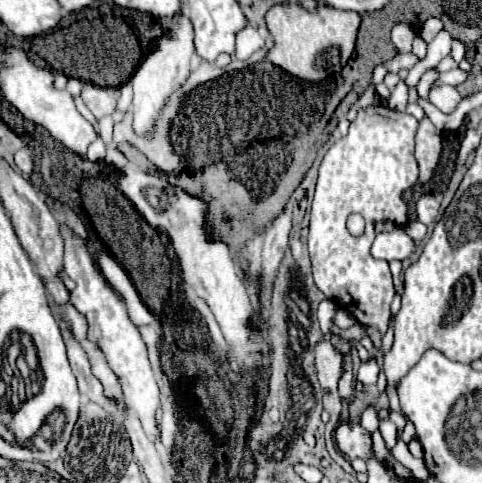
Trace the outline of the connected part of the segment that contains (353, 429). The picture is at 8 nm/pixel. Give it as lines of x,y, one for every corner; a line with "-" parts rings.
353,419
343,421
337,427
335,439
337,439
341,453
347,455
349,459
359,457
359,459
367,461
367,457
373,457
373,445
371,445
367,431
359,423
355,423

